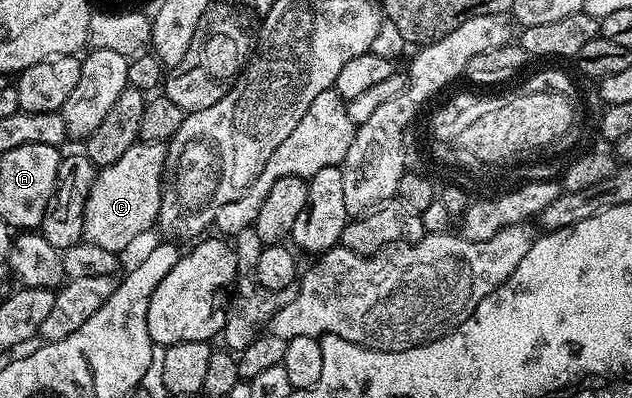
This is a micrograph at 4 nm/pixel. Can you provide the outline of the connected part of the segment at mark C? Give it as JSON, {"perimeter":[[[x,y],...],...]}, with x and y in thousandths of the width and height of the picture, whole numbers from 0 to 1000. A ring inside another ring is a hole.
{"perimeter":[[[215,357],[204,369],[177,415],[160,422],[150,437],[149,462],[139,485],[139,505],[133,515],[133,555],[130,565],[131,603],[146,616],[158,616],[158,626],[171,626],[193,636],[204,611],[212,611],[236,570],[250,558],[256,455],[263,427],[263,362]]]}

